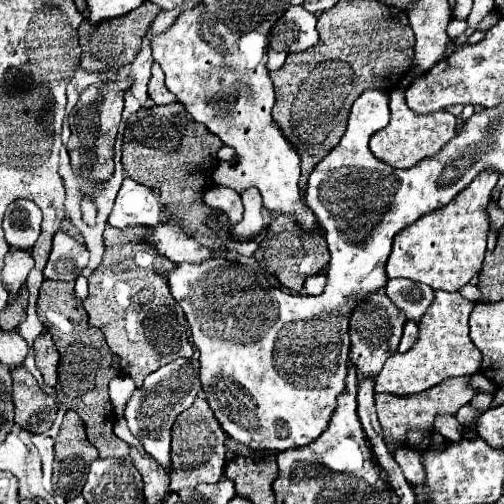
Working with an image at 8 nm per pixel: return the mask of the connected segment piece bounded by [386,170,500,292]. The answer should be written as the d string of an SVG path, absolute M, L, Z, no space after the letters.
M482 170L482 174L478 174L448 206L438 208L404 228L394 238L394 250L386 262L388 278L410 278L428 284L432 290L458 292L472 280L472 276L480 274L486 254L486 234L490 228L486 206L492 198L498 176L496 170Z

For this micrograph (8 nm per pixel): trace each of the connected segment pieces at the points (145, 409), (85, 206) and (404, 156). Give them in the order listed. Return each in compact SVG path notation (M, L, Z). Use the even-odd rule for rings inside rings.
M174 360L150 376L146 376L144 384L136 388L124 408L124 418L128 422L130 432L140 440L142 448L166 470L170 468L170 430L178 414L188 410L196 398L196 394L202 390L200 384L200 362L198 360Z
M86 194L82 198L82 202L80 202L80 208L82 208L82 220L86 224L90 224L90 226L96 224L96 204L94 204L94 196Z
M394 90L390 96L390 124L376 132L370 140L370 150L372 154L390 164L392 168L412 168L414 164L418 164L424 158L430 158L432 154L438 154L442 150L442 146L446 146L446 142L450 142L450 138L454 138L456 134L456 122L458 118L448 114L446 110L438 110L434 114L414 114L414 110L410 110L402 98L402 90Z

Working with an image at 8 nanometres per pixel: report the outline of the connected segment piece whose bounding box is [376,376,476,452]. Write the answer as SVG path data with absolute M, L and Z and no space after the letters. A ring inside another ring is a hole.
M470 376L466 378L450 378L446 382L440 382L438 386L432 386L430 390L426 390L426 394L414 394L414 396L392 396L392 394L378 394L376 396L376 412L378 412L378 420L382 424L384 430L384 440L390 448L390 452L394 452L396 446L406 442L406 432L412 428L420 428L420 430L430 430L434 424L434 418L438 414L456 414L460 406L468 404L474 398L474 390L468 386Z

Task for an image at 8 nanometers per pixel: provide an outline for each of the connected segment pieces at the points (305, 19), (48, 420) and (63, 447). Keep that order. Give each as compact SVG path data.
M290 6L270 32L270 46L278 52L302 52L318 42L316 16L302 6Z
M24 368L12 370L14 422L30 432L46 432L56 418L56 400L40 390L36 378Z
M68 410L54 442L54 492L64 498L78 496L86 482L86 470L96 458L98 450L88 442L80 416Z

